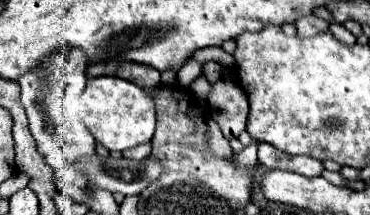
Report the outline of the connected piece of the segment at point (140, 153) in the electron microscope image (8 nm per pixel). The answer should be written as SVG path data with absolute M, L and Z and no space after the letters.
M145 143L145 145L137 145L137 147L133 147L133 149L123 151L123 157L129 157L129 159L133 159L133 161L139 161L139 159L147 157L149 153L151 153L151 145Z

